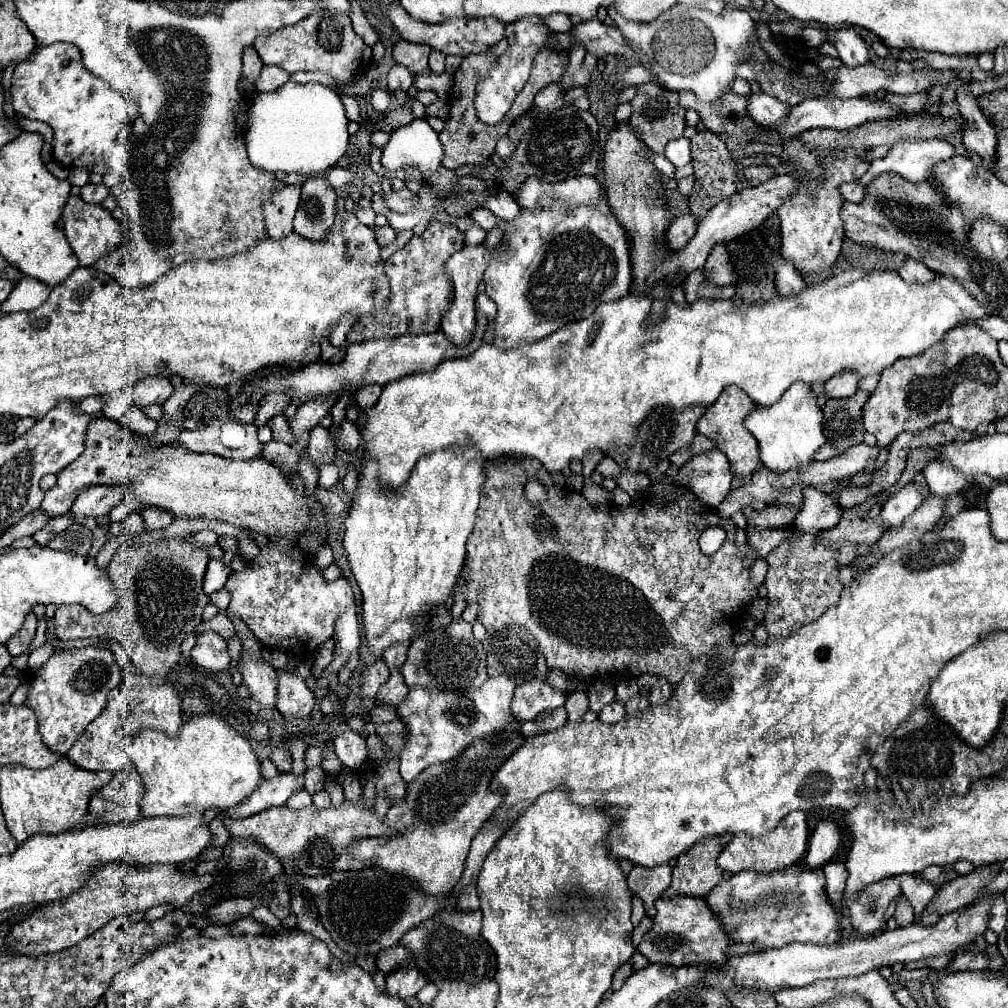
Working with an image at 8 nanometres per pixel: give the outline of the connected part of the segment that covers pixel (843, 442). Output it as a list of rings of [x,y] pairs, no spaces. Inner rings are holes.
[[[862,393],[862,397],[852,399],[832,399],[828,401],[824,411],[824,429],[826,437],[832,445],[838,447],[840,453],[864,441],[864,427],[862,427],[862,405],[866,403],[870,393]]]

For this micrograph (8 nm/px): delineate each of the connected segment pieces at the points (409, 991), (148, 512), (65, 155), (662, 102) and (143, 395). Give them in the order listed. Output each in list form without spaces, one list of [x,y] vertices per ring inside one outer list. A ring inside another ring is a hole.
[[[400,967],[386,977],[386,993],[398,999],[414,997],[424,985],[426,985],[426,977],[420,971],[408,967]]]
[[[146,507],[142,509],[142,519],[146,529],[164,529],[174,521],[174,515],[166,515],[164,511],[158,511],[158,507]]]
[[[72,43],[36,47],[30,59],[16,65],[12,75],[12,105],[18,115],[44,121],[54,131],[54,157],[66,167],[82,167],[104,175],[104,153],[114,147],[118,133],[136,117],[138,105],[84,69],[80,49]]]
[[[644,83],[638,87],[636,97],[632,99],[632,115],[630,115],[630,125],[636,127],[636,133],[642,137],[642,141],[654,151],[654,153],[664,153],[664,147],[668,141],[682,137],[682,131],[686,127],[684,123],[684,107],[678,103],[678,93],[670,91],[658,83]]]
[[[146,377],[146,379],[138,381],[136,387],[134,387],[134,403],[138,407],[146,407],[146,405],[152,405],[152,403],[162,405],[172,391],[174,391],[174,387],[172,387],[170,379]]]

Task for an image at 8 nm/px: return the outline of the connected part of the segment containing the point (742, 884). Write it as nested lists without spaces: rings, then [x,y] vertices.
[[[802,863],[790,865],[780,871],[770,873],[758,873],[758,871],[740,871],[732,875],[730,879],[722,879],[714,891],[710,891],[704,901],[708,907],[720,917],[720,925],[728,939],[734,943],[754,943],[760,949],[770,947],[782,947],[794,941],[800,943],[818,943],[818,945],[830,945],[840,941],[842,931],[838,925],[838,909],[826,895],[826,877],[820,869],[808,869]]]

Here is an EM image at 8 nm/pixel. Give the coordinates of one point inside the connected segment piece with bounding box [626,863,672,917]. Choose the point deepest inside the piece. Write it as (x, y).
(648, 883)

